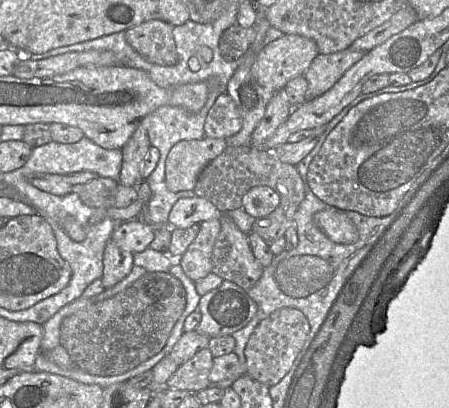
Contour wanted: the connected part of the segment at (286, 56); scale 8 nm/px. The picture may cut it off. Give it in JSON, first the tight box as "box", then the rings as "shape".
{"box":[252,34,319,92],"shape":[[[285,34],[257,54],[252,75],[261,86],[277,92],[291,79],[303,76],[317,55],[319,51],[314,40]]]}

